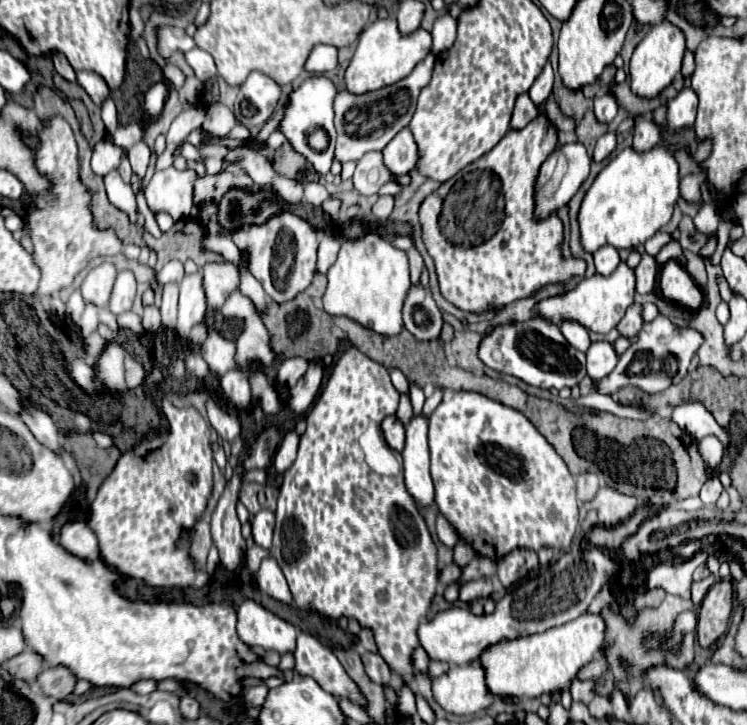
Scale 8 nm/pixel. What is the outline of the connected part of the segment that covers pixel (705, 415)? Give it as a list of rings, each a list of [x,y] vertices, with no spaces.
[[[689,402],[689,404],[675,406],[673,412],[671,412],[671,418],[679,424],[681,430],[691,434],[695,440],[701,440],[705,436],[715,436],[715,438],[719,438],[719,442],[725,448],[729,448],[729,444],[731,444],[729,428],[721,426],[713,418],[713,414],[699,402]]]

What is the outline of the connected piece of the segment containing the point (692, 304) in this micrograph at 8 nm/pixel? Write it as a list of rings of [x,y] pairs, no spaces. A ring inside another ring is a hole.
[[[667,260],[661,266],[659,290],[663,300],[685,310],[697,312],[697,308],[701,308],[703,304],[703,292],[677,260]]]

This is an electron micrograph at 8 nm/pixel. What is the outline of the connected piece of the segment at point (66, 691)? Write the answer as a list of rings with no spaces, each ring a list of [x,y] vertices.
[[[63,666],[57,668],[45,668],[37,676],[37,684],[43,688],[43,692],[55,700],[63,700],[73,692],[77,678]]]

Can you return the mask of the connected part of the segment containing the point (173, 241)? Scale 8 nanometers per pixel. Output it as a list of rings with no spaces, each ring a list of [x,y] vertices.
[[[195,218],[175,222],[173,228],[165,232],[153,248],[157,252],[157,268],[161,268],[171,258],[179,258],[181,262],[191,258],[197,266],[205,266],[207,262],[223,262],[225,258],[221,254],[203,248],[205,234],[201,232],[201,228],[201,220]]]

